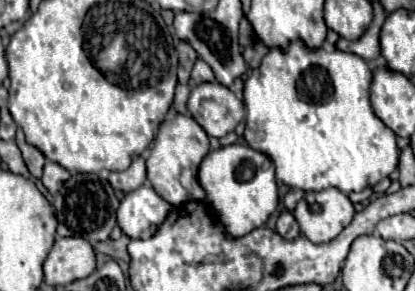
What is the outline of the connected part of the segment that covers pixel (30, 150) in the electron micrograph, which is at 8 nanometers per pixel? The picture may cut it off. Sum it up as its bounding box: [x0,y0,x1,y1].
[16,129,46,179]

